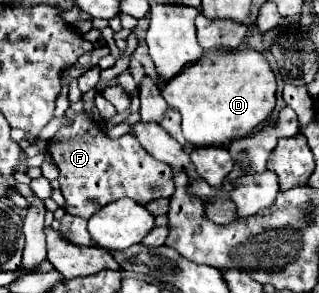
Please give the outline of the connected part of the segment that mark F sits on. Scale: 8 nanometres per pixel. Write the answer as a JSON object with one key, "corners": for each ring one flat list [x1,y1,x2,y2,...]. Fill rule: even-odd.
{"corners":[[68,109,64,117,72,119,72,125,60,127,56,135,48,139,46,151,60,169,58,181,60,181,60,191,64,195,66,213,90,219,104,205,118,201,122,197,130,197,140,205,148,205,150,201,156,201,160,197,170,197,174,193,172,169,162,161,148,157,148,153,144,153,144,149,132,137,132,133,120,139,110,139,84,113]]}

